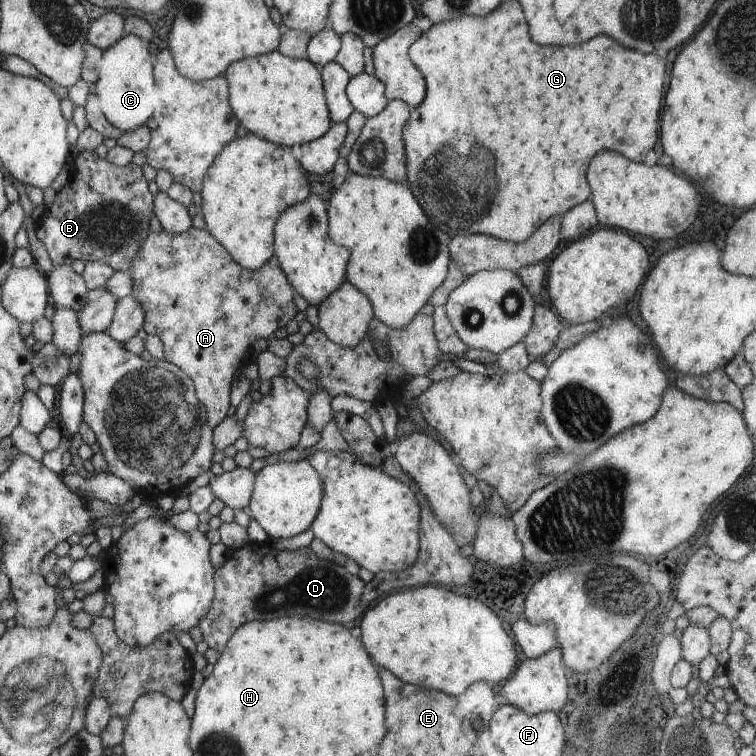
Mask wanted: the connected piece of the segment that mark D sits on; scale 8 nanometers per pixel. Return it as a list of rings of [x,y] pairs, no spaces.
[[[244,540],[240,545],[228,549],[225,560],[225,564],[214,574],[216,594],[212,606],[205,618],[197,624],[209,648],[219,653],[226,650],[230,637],[236,634],[238,628],[244,623],[269,621],[282,617],[311,617],[329,623],[352,625],[369,605],[362,598],[365,582],[360,580],[358,575],[350,574],[339,564],[320,560],[310,547],[301,547],[296,552],[292,552],[273,548],[270,544]]]

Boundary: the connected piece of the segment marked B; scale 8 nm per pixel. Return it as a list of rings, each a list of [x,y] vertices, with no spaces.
[[[94,150],[78,152],[70,164],[67,182],[59,193],[56,193],[53,204],[46,206],[35,227],[37,240],[45,244],[54,265],[60,263],[70,265],[74,260],[80,259],[85,263],[101,260],[109,264],[116,273],[126,273],[132,267],[133,260],[140,255],[141,244],[145,242],[146,235],[149,235],[148,226],[154,198],[140,167],[133,162],[119,167],[106,157],[101,158]]]

